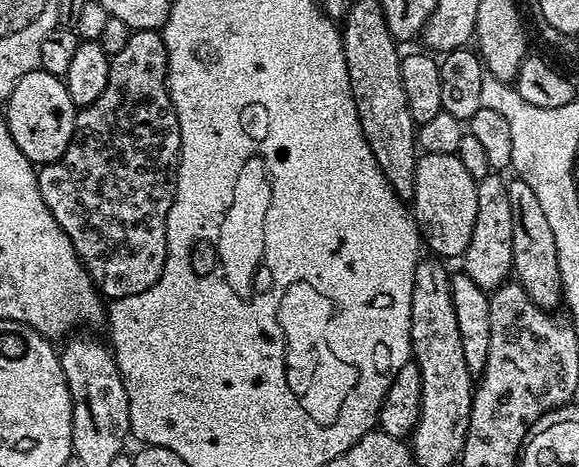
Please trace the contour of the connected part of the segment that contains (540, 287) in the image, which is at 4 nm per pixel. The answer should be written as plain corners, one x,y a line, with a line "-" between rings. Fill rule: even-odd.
521,179
511,180
508,184
508,199
512,206
512,259
514,260
513,276
517,284
524,287
524,291
529,295
530,301
536,303
540,308
549,310
550,305
561,306
562,300
562,279
560,277
560,263
556,259
556,235
552,235
552,227
548,224
548,219
540,207
540,202
536,199
536,194
532,192
532,187
524,183

